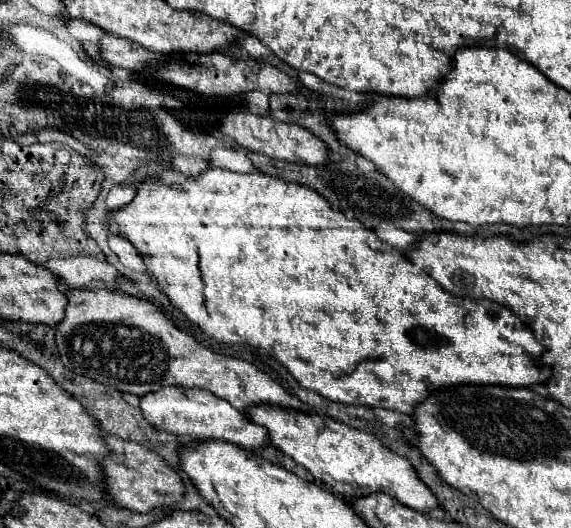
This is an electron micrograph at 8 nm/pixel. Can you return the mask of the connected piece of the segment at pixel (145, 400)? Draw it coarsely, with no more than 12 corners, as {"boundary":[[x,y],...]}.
{"boundary":[[186,387],[140,399],[144,417],[184,441],[270,445],[228,401]]}

